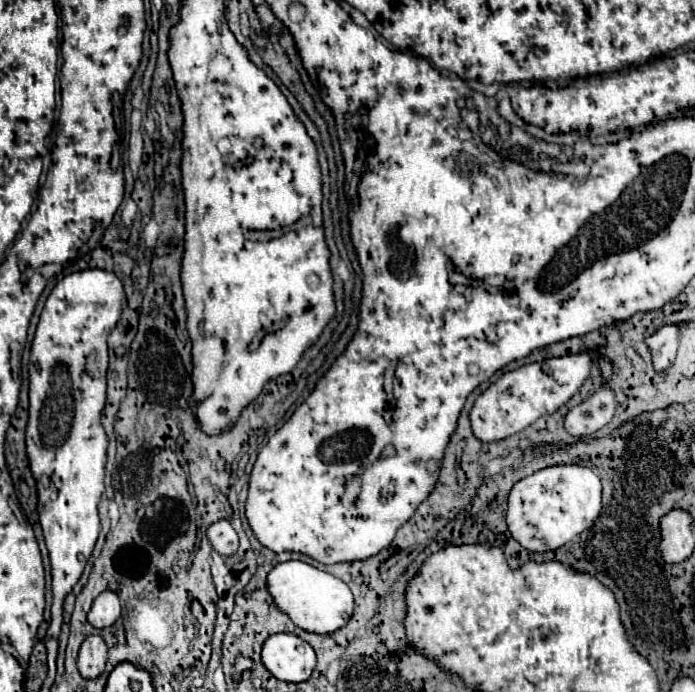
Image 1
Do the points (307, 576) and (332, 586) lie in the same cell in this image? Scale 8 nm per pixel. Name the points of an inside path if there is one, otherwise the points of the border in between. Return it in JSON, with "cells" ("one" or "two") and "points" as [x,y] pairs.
{"cells":"one","points":[[320,585]]}

